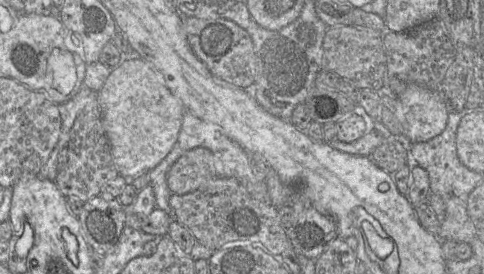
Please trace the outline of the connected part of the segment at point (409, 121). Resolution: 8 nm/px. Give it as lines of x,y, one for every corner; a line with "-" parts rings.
410,84
400,95
404,136
410,142
426,142
440,135
448,121
446,102
437,91

